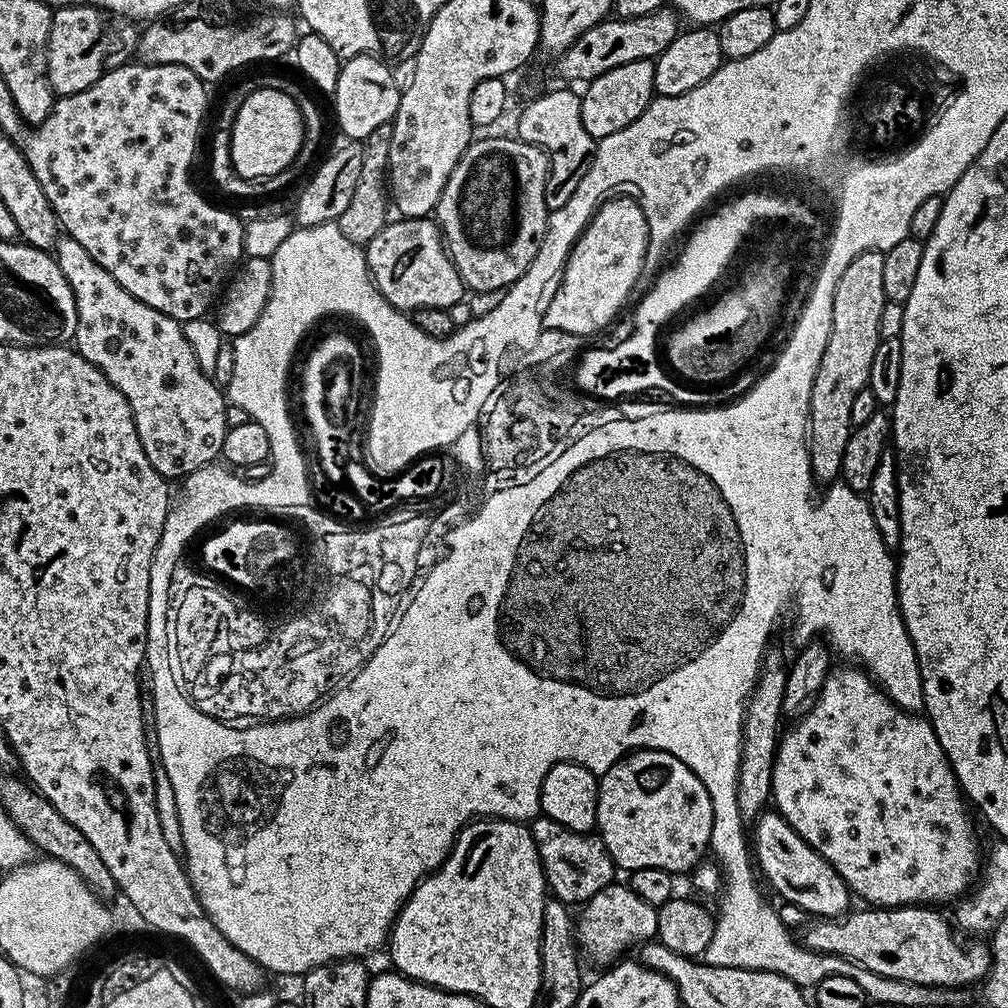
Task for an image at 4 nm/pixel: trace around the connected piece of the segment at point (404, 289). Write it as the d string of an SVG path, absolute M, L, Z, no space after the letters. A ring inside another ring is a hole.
M431 219L405 220L385 223L380 232L366 244L368 275L381 292L382 298L397 312L416 314L419 308L447 310L463 301L466 290L458 270L444 250L444 241Z

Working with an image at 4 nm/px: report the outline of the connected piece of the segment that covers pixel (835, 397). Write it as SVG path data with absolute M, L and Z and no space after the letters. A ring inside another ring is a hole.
M883 252L858 254L858 258L842 270L836 283L830 338L814 374L808 407L808 457L817 481L832 482L841 475L842 458L854 431L850 410L854 407L854 398L868 387L870 362L874 362L874 350L878 350L882 339L880 323L884 320L886 307L882 290L883 261Z

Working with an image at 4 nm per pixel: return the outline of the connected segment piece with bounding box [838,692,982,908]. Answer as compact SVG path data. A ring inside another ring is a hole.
M879 692L876 868L839 868L838 874L868 906L940 906L943 900L959 901L982 876L982 848L980 852L980 840L967 807L956 773L931 723L923 715L904 711Z

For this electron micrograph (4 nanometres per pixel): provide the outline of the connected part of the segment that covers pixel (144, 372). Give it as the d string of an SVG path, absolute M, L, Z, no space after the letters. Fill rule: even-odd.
M67 234L57 239L54 255L58 270L62 270L62 278L70 284L76 303L75 351L127 398L142 450L146 450L146 458L150 458L150 466L154 466L159 476L183 478L200 467L211 465L217 459L215 456L223 453L224 439L229 430L224 413L226 396L214 383L213 377L198 366L198 358L194 358L194 350L190 350L190 342L186 342L183 327L176 322L169 323L150 306L139 304Z

